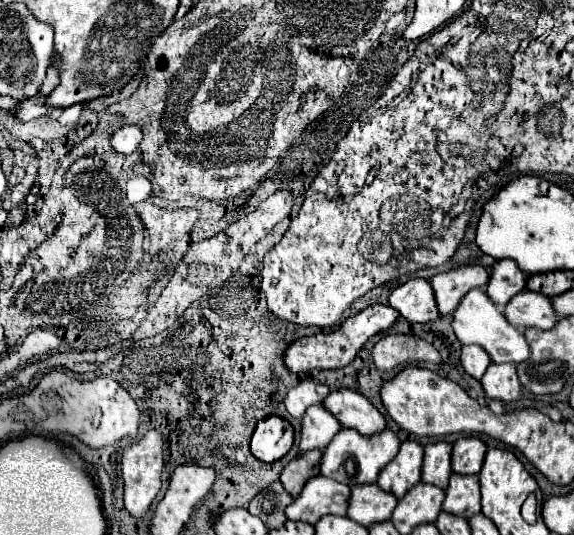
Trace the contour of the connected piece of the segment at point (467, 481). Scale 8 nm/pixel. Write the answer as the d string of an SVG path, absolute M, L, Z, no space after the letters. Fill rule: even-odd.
M453 473L449 477L449 487L445 489L443 511L459 515L459 517L465 517L465 519L481 513L479 479L477 479L477 475Z

